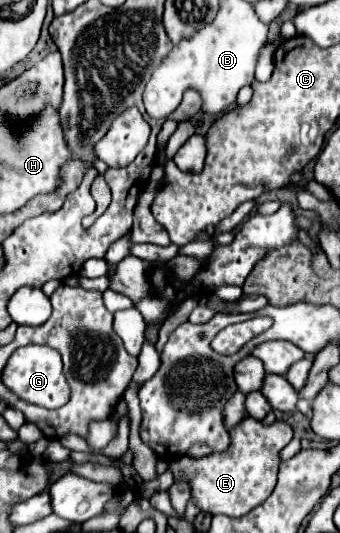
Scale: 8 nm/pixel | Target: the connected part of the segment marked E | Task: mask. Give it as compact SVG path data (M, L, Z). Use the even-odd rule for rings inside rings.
M252 417L242 419L236 427L230 429L232 447L224 451L224 455L208 455L200 459L192 459L188 455L170 463L174 471L174 479L188 479L192 483L192 501L206 513L216 515L224 513L228 517L246 515L256 505L264 503L264 499L274 491L280 451L294 437L292 427L284 421L274 421L272 425L264 425Z

